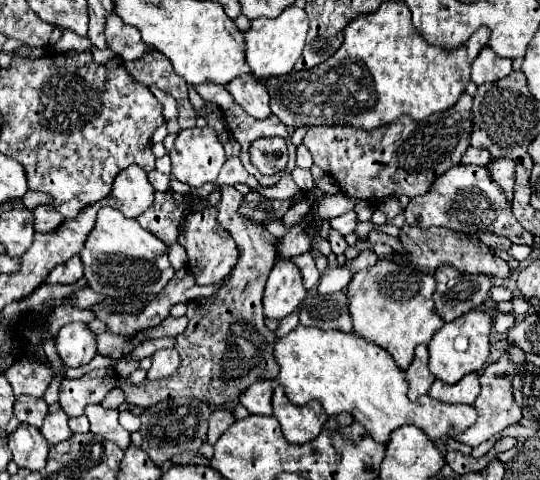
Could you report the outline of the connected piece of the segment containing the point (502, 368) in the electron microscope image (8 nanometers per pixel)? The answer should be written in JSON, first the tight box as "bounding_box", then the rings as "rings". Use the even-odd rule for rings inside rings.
{"bounding_box":[452,354,522,448],"rings":[[[504,354],[498,362],[488,364],[488,366],[484,368],[484,372],[480,374],[480,386],[482,386],[482,390],[480,390],[480,394],[478,394],[478,398],[476,398],[476,402],[474,402],[474,408],[476,408],[476,412],[478,412],[478,418],[476,418],[476,422],[474,422],[470,428],[466,428],[464,432],[454,432],[454,434],[452,434],[454,440],[458,440],[460,444],[468,444],[468,446],[474,448],[474,446],[486,442],[488,438],[492,438],[494,434],[498,434],[500,430],[504,430],[506,426],[520,422],[522,410],[520,410],[518,404],[514,402],[512,386],[510,386],[510,380],[514,378],[514,374],[516,374],[516,366],[510,362],[510,358],[508,358],[506,354]]]}

